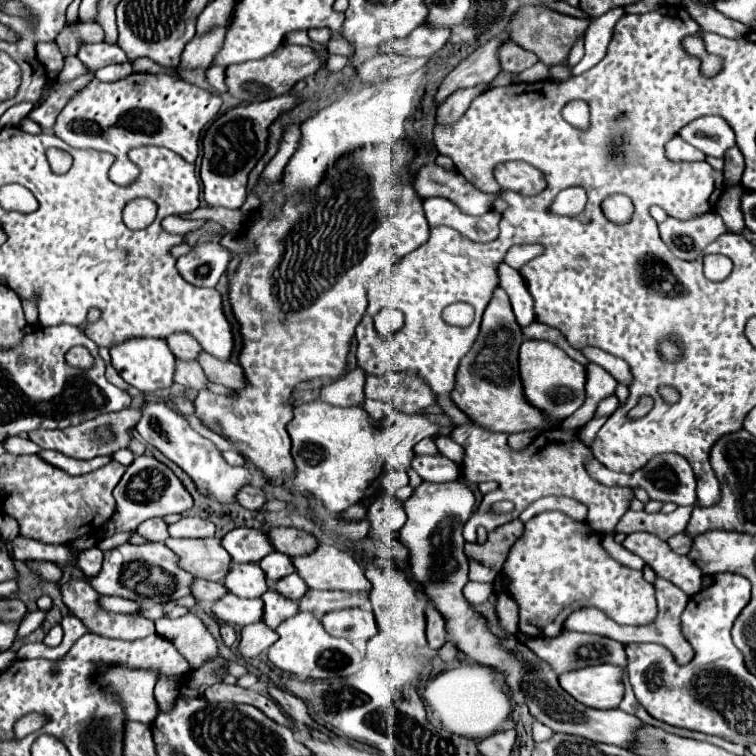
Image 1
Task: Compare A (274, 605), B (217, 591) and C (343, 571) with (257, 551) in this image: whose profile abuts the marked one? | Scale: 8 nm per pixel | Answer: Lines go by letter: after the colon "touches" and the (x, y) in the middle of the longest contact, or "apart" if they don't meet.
A: apart
B: apart
C: apart

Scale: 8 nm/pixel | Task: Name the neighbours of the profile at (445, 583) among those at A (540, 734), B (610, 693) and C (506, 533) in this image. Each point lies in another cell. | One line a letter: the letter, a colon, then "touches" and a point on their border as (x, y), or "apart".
A: touches (544, 724)
B: touches (578, 700)
C: touches (463, 550)

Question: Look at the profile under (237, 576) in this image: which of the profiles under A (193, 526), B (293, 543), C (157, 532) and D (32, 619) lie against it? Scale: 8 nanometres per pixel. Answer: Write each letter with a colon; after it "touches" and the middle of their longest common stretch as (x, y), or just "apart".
A: apart
B: apart
C: apart
D: apart

